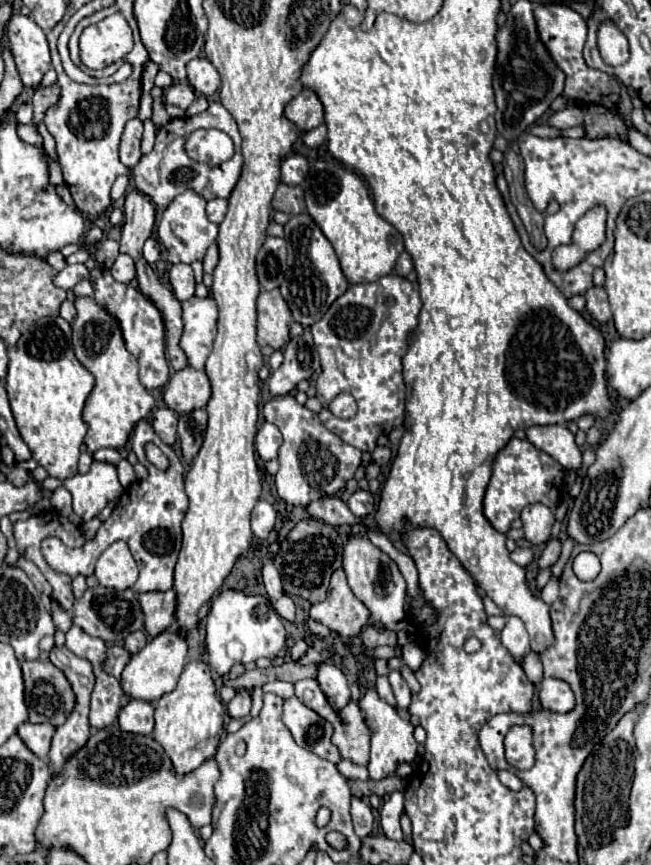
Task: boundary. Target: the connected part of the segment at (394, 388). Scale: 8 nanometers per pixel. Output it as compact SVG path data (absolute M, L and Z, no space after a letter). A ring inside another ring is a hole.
M389 274L377 282L351 284L347 292L331 304L327 314L311 326L323 366L317 378L317 398L327 406L337 394L349 392L359 406L351 420L335 418L327 408L319 412L319 420L343 442L363 452L373 452L381 434L389 434L403 424L405 382L401 376L401 358L407 352L411 330L417 326L419 310L419 286L403 276Z

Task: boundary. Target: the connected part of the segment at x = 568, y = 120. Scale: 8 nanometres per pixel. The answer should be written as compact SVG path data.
M567 108L561 112L555 112L549 118L549 124L563 130L563 128L573 128L573 126L581 126L583 124L583 114L579 108Z

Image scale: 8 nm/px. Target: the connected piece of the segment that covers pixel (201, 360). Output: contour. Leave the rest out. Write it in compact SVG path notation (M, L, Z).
M189 298L183 306L183 334L179 340L189 366L203 370L217 332L217 306L213 298Z

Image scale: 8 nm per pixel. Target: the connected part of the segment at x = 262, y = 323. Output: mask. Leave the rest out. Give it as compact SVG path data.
M263 290L257 298L257 342L259 346L273 346L275 350L285 348L289 342L289 326L293 324L291 310L283 300L281 292Z

